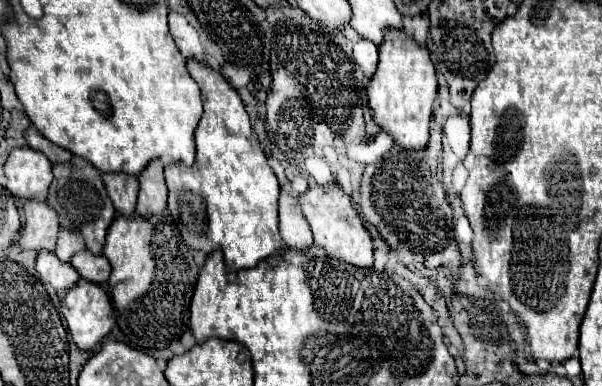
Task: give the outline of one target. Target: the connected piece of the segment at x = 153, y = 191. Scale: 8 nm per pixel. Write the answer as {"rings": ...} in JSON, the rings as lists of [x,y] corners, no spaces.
{"rings":[[[151,160],[149,168],[139,176],[139,200],[137,212],[141,216],[151,216],[167,208],[167,186],[163,178],[163,162]]]}

